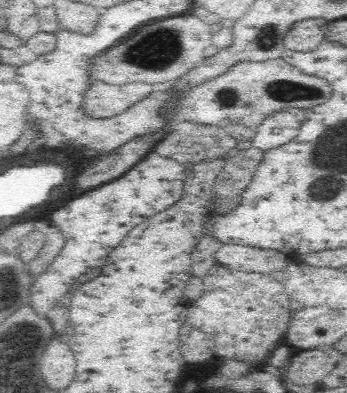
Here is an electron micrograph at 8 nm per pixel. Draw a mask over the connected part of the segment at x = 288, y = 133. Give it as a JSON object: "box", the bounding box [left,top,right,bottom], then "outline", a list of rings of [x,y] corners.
{"box":[248,116,297,150],"outline":[[[281,116],[266,117],[258,126],[248,143],[255,148],[267,150],[267,148],[275,148],[277,145],[289,142],[293,136],[297,136],[296,122],[291,119],[286,119]]]}

